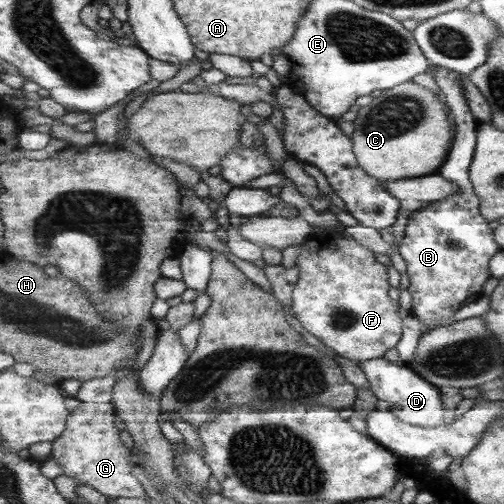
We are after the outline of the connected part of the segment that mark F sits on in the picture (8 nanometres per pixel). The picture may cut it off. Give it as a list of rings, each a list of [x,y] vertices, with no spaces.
[[[335,229],[325,230],[324,232],[317,233],[312,237],[308,237],[305,242],[302,242],[302,244],[297,244],[297,245],[302,245],[302,252],[297,257],[297,268],[299,270],[299,279],[292,291],[292,307],[295,312],[295,315],[300,320],[300,324],[303,326],[303,328],[305,328],[310,334],[315,336],[319,341],[323,342],[323,344],[325,344],[327,347],[332,349],[337,355],[343,356],[350,360],[356,360],[357,362],[360,362],[360,360],[373,360],[374,358],[381,358],[382,356],[385,356],[385,354],[387,354],[387,350],[391,350],[391,348],[395,348],[395,346],[399,344],[399,340],[401,340],[401,334],[403,334],[403,319],[399,317],[399,312],[397,311],[397,303],[395,303],[394,300],[389,298],[389,288],[391,288],[391,286],[389,285],[389,274],[387,274],[387,267],[385,267],[385,265],[375,260],[375,256],[373,255],[374,253],[369,251],[367,247],[357,243],[352,237],[347,237],[347,235],[343,233],[343,231],[339,232]]]

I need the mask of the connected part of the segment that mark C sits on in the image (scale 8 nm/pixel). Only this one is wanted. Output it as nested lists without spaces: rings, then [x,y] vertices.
[[[409,81],[385,90],[368,106],[360,108],[354,120],[355,152],[361,166],[379,181],[397,181],[437,175],[448,158],[451,125],[449,106],[442,104],[429,88]]]

